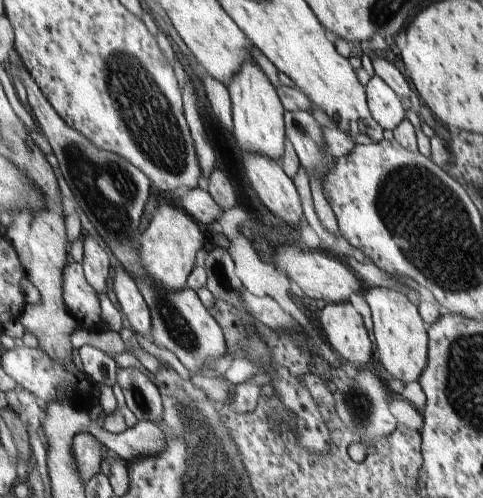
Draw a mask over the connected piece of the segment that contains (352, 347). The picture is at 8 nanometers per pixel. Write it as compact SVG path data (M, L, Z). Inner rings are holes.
M327 303L319 315L319 326L330 346L348 364L365 367L372 354L372 344L356 308L352 304Z

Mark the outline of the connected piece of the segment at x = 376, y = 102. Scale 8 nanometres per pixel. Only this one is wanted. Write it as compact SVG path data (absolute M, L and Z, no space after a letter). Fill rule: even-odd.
M380 76L370 77L365 90L371 114L384 130L393 131L406 120L400 97Z

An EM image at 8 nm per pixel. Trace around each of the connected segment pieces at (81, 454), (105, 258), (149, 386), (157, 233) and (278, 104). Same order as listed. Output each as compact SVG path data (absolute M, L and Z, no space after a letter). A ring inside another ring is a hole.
M90 431L80 432L75 437L73 451L75 452L76 463L79 464L80 475L84 482L91 480L95 474L100 473L102 456L102 444L92 435Z
M88 234L83 238L83 245L82 266L85 277L99 295L104 294L108 290L108 282L110 282L110 266L112 266L110 254L97 239Z
M118 367L116 374L126 404L136 418L144 422L160 422L164 406L158 387L152 380L136 367Z
M168 203L157 207L158 213L153 216L150 225L144 231L140 258L144 260L144 270L148 270L148 276L156 284L164 286L166 290L182 290L187 286L188 277L194 266L194 258L204 244L204 236L196 220L186 216L182 210L168 206Z
M253 60L244 62L242 68L230 84L229 90L235 140L244 152L256 152L274 160L282 158L284 154L284 107L282 99L278 98L276 90L264 76L264 71Z

